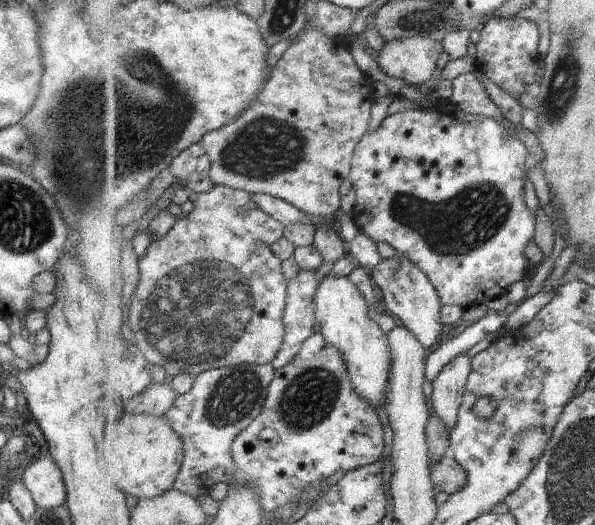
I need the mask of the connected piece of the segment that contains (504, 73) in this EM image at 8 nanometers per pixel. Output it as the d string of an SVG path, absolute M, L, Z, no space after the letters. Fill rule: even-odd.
M523 18L492 19L486 25L483 25L480 31L479 42L476 43L477 52L476 59L482 61L480 63L480 71L485 74L490 80L492 80L498 87L501 87L504 91L507 91L511 96L514 96L518 101L520 97L526 93L531 92L528 89L528 83L522 81L522 79L538 79L538 43L540 43L540 29L536 23L530 22Z

